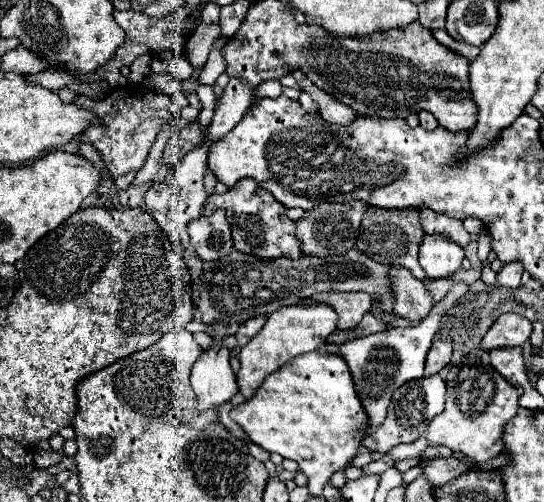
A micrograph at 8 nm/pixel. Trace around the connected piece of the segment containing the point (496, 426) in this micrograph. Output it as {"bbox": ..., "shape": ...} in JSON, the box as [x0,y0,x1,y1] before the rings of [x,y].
{"bbox":[384,365,520,463],"shape":[[[450,365],[446,375],[446,389],[446,409],[436,415],[436,419],[432,419],[428,431],[424,431],[416,443],[394,447],[392,451],[384,453],[384,457],[388,455],[394,463],[402,459],[418,459],[430,445],[446,445],[452,451],[460,451],[480,463],[500,455],[504,449],[502,431],[518,411],[520,389],[512,387],[500,373],[496,373],[496,369],[476,365]]]}

